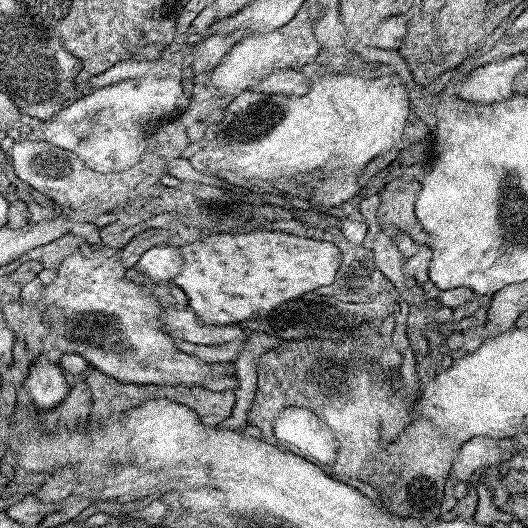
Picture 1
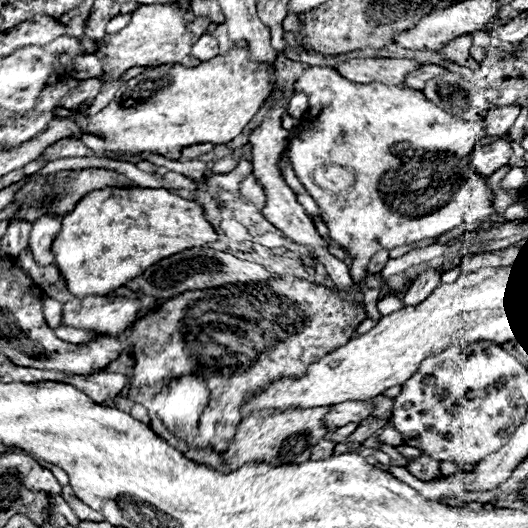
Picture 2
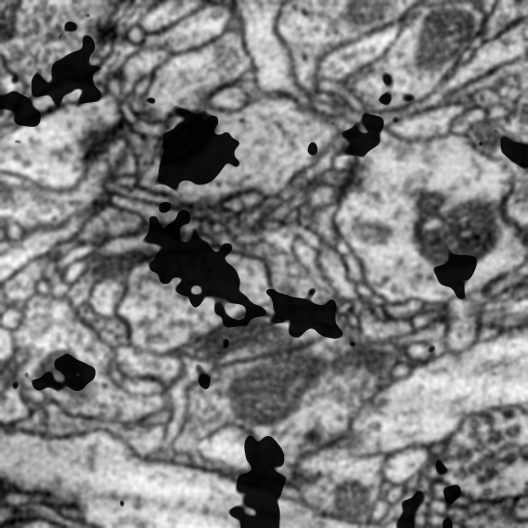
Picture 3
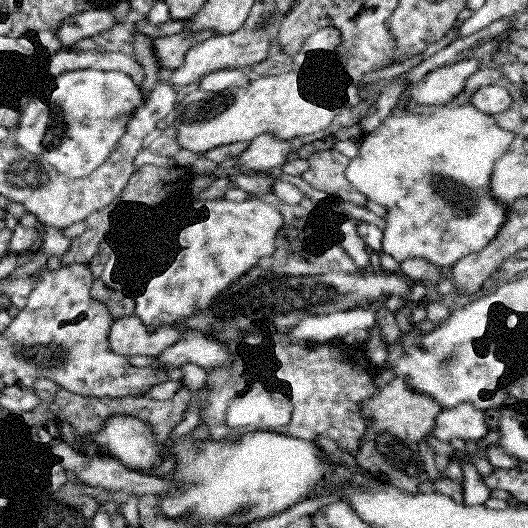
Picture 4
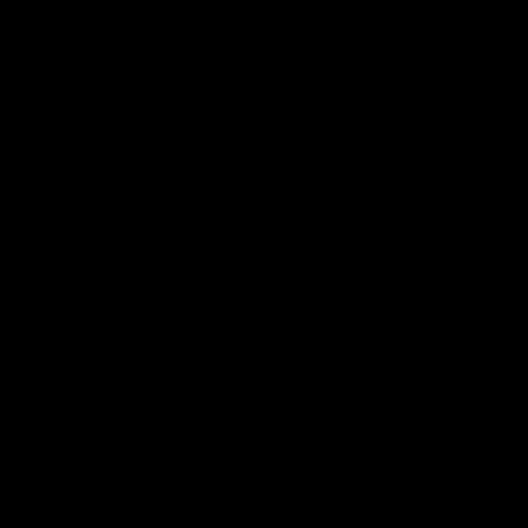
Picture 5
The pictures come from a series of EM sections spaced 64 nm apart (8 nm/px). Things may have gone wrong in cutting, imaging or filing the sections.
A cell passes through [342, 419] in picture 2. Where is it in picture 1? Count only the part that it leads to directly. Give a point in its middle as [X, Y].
[482, 452]

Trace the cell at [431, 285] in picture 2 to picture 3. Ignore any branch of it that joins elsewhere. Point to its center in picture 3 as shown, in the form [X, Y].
[464, 321]

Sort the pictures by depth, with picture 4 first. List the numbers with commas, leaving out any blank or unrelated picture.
4, 1, 3, 2

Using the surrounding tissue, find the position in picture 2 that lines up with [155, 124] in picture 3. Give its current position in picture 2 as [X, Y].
[126, 66]

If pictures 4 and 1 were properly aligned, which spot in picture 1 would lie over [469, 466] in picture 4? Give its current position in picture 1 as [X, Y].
[486, 489]

